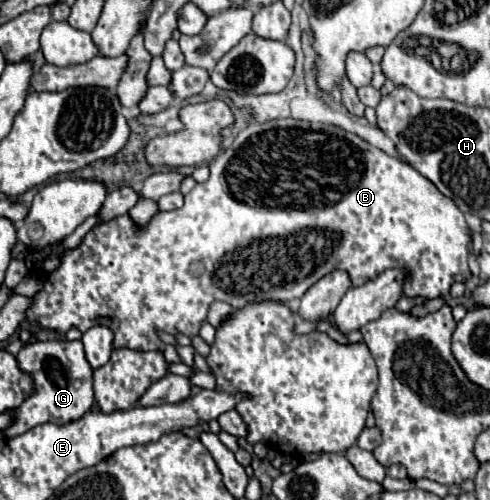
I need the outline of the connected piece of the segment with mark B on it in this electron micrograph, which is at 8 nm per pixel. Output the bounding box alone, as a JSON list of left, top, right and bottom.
[27,118,471,350]

